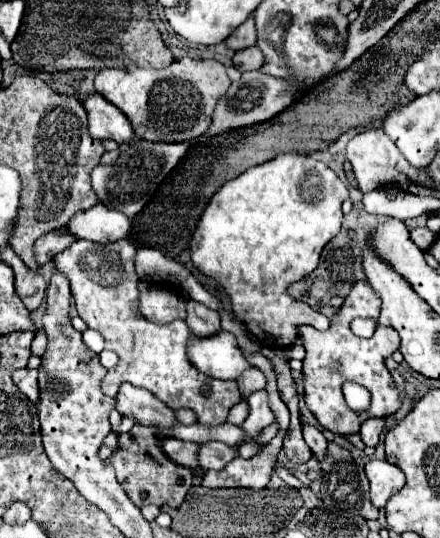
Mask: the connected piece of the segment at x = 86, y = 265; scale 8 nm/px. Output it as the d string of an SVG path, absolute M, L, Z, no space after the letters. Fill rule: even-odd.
M75 240L69 248L59 252L53 262L55 270L69 278L71 294L77 304L79 316L89 328L103 334L107 348L119 356L119 364L107 372L119 374L121 382L131 382L149 390L155 398L165 402L171 410L191 408L197 414L197 422L203 426L217 426L227 420L231 406L241 402L241 392L237 382L223 382L199 374L187 362L187 340L191 330L187 324L171 322L167 326L157 326L143 320L137 310L139 302L139 278L135 274L135 248L127 240L111 244L95 244L89 240Z

